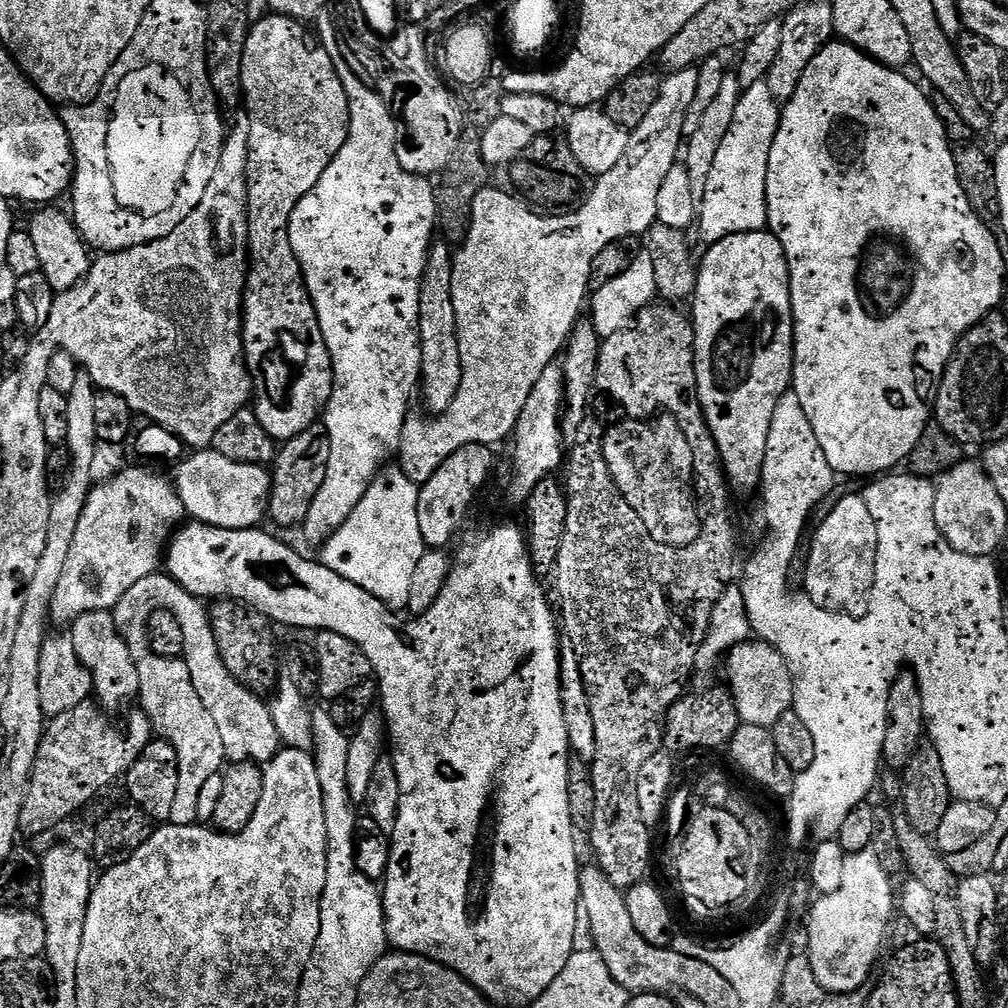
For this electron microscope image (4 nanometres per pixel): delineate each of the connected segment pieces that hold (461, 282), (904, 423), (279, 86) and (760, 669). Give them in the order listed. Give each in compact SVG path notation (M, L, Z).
M696 68L663 77L658 102L650 106L650 114L642 118L640 125L631 129L622 162L593 183L590 198L581 208L563 214L541 214L511 191L499 192L495 186L483 188L478 198L474 198L468 237L455 249L452 258L452 297L458 350L462 358L462 382L454 402L450 402L445 412L435 418L409 414L404 419L398 467L406 478L422 486L435 474L438 466L442 466L450 454L462 450L462 446L496 446L499 440L507 441L515 433L522 406L526 406L534 382L538 382L542 370L563 353L572 329L581 319L580 311L583 308L585 311L592 284L592 260L598 258L598 250L623 236L643 237L657 221L658 190L681 155L685 139L682 122L686 122L688 107L694 102L694 90L698 90Z
M829 42L814 58L814 62L810 62L810 66L806 66L806 74L802 74L802 82L798 82L798 90L794 90L794 98L790 98L783 105L778 134L774 138L774 146L770 150L770 166L766 174L766 202L768 203L766 228L767 231L773 232L778 238L778 242L782 242L790 274L790 294L792 295L792 382L790 388L791 391L798 394L798 402L802 402L802 410L806 413L806 419L810 421L810 427L814 430L814 438L818 438L818 446L822 446L822 454L826 454L826 462L830 462L833 473L840 475L841 472L844 476L876 478L881 474L891 473L895 469L892 468L895 464L903 465L907 461L914 446L918 446L918 438L922 438L926 426L930 423L930 401L940 383L940 377L944 374L944 367L956 349L957 342L989 312L999 309L1001 307L1000 299L1004 296L1004 252L1000 249L1001 241L996 236L992 237L991 230L984 225L987 223L972 209L958 182L956 154L953 145L948 141L942 122L939 121L939 116L935 112L933 101L910 77L903 76L904 74L903 71L889 68L886 64L880 64L873 56L867 56L862 50L855 48L853 44Z
M275 14L265 15L257 19L248 29L246 38L246 50L242 54L242 104L246 109L246 114L250 118L250 158L248 159L248 285L244 291L244 357L248 363L248 373L252 376L252 386L254 389L254 411L258 422L277 442L288 441L312 424L321 419L322 413L328 407L328 400L332 397L332 359L328 353L326 342L322 338L322 330L318 326L318 314L314 310L314 302L308 293L308 287L304 281L304 275L300 269L298 258L290 246L290 218L292 212L318 186L318 178L326 174L326 166L342 150L342 146L348 137L348 127L350 126L350 106L346 98L346 90L342 86L342 78L334 70L332 61L333 53L325 45L321 44L317 33L312 32L307 23L299 20L291 20L288 16L278 16Z
M756 638L751 642L734 645L726 653L726 664L727 660L726 684L732 699L736 701L736 709L743 723L772 729L774 722L778 722L782 714L793 711L794 680L786 666L786 658L782 658L776 648L771 648L763 640Z

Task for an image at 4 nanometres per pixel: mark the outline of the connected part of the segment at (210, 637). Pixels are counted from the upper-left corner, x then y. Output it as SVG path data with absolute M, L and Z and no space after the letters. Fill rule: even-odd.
M171 587L155 589L158 608L170 610L170 614L174 614L174 618L178 618L178 623L182 625L183 659L188 661L190 682L194 682L194 690L198 690L202 706L206 706L206 710L210 710L214 717L214 723L222 737L225 757L232 762L267 762L274 759L276 753L281 751L282 743L271 707L265 702L263 704L260 701L263 699L257 693L226 668L226 662L222 660L218 642L214 638L209 605L201 597L190 595L185 588Z

